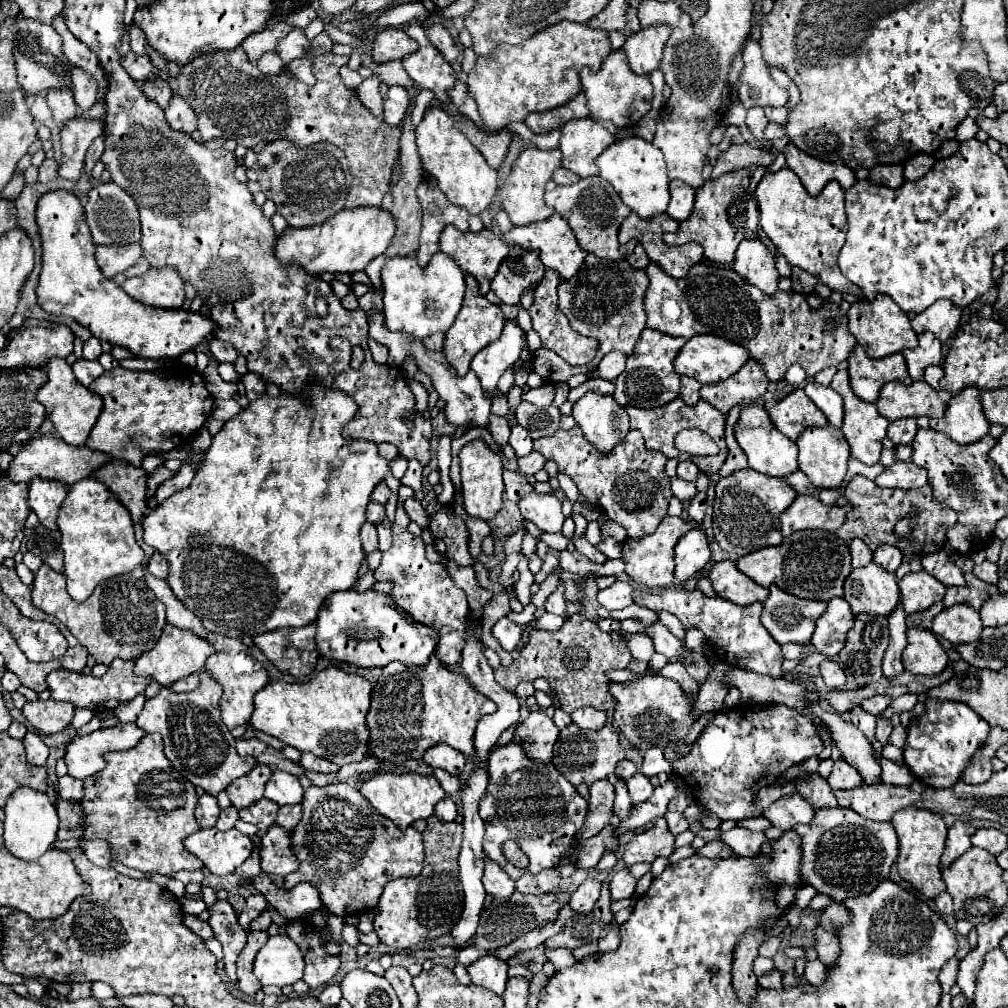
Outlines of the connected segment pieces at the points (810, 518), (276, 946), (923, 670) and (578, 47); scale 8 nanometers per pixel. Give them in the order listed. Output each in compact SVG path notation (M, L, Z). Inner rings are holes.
M799 494L793 504L781 514L781 532L783 536L789 536L797 530L817 528L835 532L843 520L845 514L851 510L851 506L825 506L817 496Z
M287 934L271 936L255 956L253 974L261 986L295 984L303 978L303 954Z
M911 628L907 630L907 648L903 652L903 668L911 674L923 674L923 676L935 676L941 674L947 664L947 652L937 642L937 638L931 634L931 630Z
M559 22L537 32L519 46L499 46L487 58L477 58L467 86L473 94L487 130L501 130L511 120L523 122L531 112L545 112L569 102L581 92L579 70L591 66L599 70L611 52L607 32L593 30L587 24Z

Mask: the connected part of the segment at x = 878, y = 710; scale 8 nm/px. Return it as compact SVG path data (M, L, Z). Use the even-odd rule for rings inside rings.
M875 696L873 700L863 700L861 706L865 706L871 714L883 714L883 710L891 704L891 696Z

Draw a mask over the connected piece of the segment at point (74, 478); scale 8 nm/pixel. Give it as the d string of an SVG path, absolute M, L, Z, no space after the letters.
M45 434L45 436L33 438L33 442L29 440L13 456L13 460L9 462L7 476L13 482L31 482L31 478L37 476L37 478L45 478L45 480L61 480L71 486L71 484L79 482L81 478L91 476L95 472L95 468L103 466L105 462L109 462L109 456L99 450L89 450L87 446L85 446L85 450L79 446L67 446L61 438L57 438L53 434Z

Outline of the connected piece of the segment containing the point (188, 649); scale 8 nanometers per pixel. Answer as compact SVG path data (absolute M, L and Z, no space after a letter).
M167 624L165 630L163 630L163 636L153 646L153 650L143 654L135 662L135 674L137 676L149 676L155 682L159 682L161 686L171 686L171 682L177 682L179 678L185 678L189 674L195 674L195 672L203 670L205 660L211 654L213 654L213 646L207 640L203 640L203 638L199 638L199 636L187 632L187 630L179 630L171 624Z

